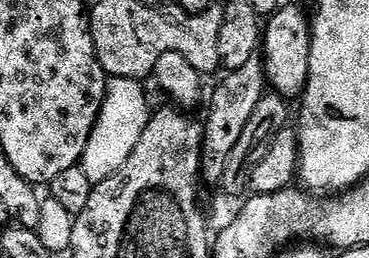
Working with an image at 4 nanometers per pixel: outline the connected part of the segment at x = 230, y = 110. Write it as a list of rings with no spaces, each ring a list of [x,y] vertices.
[[[260,55],[247,58],[247,62],[243,62],[243,66],[228,69],[224,74],[226,76],[213,88],[213,97],[209,100],[209,113],[203,116],[205,141],[201,147],[201,170],[206,181],[224,181],[225,167],[231,158],[231,150],[235,150],[235,142],[239,142],[239,134],[243,134],[243,129],[247,126],[247,121],[251,119],[255,106],[267,94],[265,61]]]

